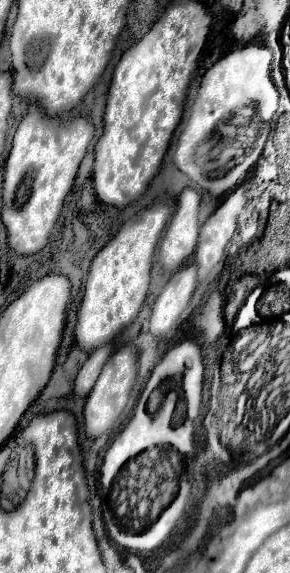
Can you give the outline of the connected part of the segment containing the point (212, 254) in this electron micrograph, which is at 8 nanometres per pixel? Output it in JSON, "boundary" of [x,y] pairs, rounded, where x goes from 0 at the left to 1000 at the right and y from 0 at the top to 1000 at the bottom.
{"boundary":[[[866,318],[831,321],[762,353],[762,360],[693,394],[686,426],[672,436],[686,489],[707,489],[728,478],[728,471],[748,464],[748,457],[762,454],[776,429],[790,426],[790,419],[803,415],[817,401],[817,384],[859,349],[859,332],[866,332]]]}

